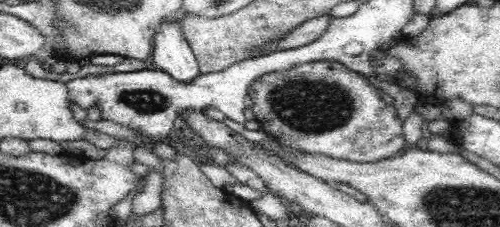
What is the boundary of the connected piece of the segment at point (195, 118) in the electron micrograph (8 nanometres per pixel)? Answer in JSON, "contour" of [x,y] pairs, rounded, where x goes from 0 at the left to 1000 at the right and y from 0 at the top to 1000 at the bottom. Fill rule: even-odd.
{"contour":[[[378,489],[358,511],[372,524],[374,546],[396,577],[410,626],[428,630],[430,643],[462,648],[476,612],[484,626],[494,621],[484,599],[466,590],[446,542],[412,520],[404,493]]]}

